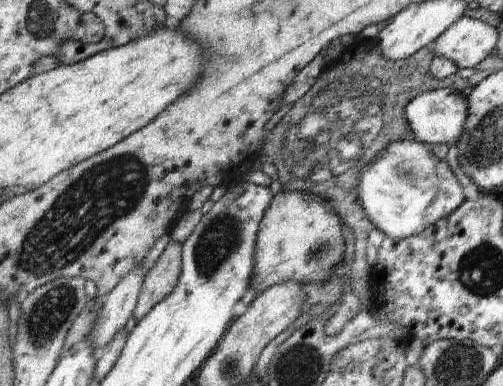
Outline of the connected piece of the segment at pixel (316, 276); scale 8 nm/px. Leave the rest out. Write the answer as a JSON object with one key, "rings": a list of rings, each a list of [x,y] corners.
{"rings":[[[280,192],[272,198],[264,212],[255,241],[255,261],[251,273],[250,287],[263,292],[274,284],[288,281],[319,282],[342,264],[345,244],[342,219],[335,212],[333,205],[323,197],[306,192]]]}

